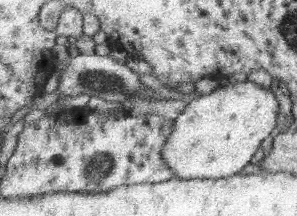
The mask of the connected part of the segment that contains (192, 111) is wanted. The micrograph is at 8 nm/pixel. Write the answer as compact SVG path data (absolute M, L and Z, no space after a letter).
M247 79L243 83L235 85L223 84L213 93L194 98L190 101L175 121L175 129L164 144L164 161L172 171L176 173L176 178L180 179L220 179L227 178L236 173L240 173L252 157L260 151L262 141L278 127L278 112L280 105L276 95L270 89L264 89L262 85Z

